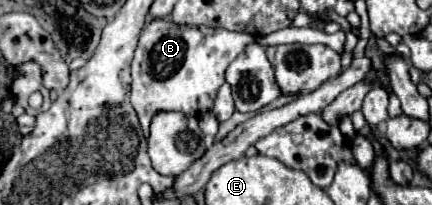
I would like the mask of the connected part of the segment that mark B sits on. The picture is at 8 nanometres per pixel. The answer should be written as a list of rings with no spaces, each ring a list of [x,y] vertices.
[[[153,19],[145,25],[131,63],[131,105],[137,111],[143,135],[149,137],[151,119],[161,111],[181,111],[185,115],[213,111],[215,95],[225,83],[223,73],[227,65],[253,41],[255,37],[247,33],[187,25],[179,27],[165,19]]]

